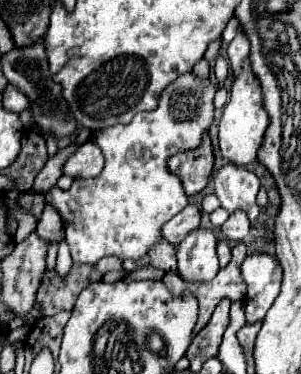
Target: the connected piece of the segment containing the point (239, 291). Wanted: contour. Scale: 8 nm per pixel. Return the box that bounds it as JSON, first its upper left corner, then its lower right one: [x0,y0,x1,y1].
[162,243,246,333]

